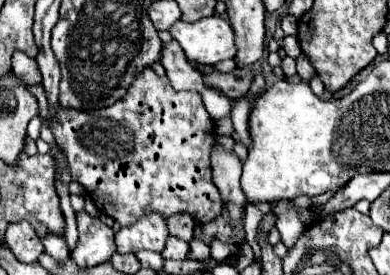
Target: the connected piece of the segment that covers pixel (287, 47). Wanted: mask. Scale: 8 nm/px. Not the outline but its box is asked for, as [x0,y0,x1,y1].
[282,36,302,59]

